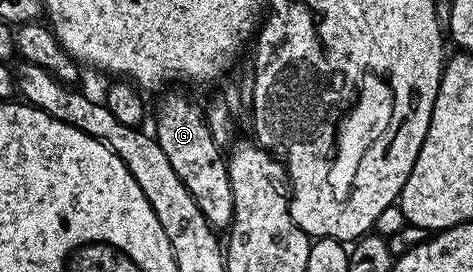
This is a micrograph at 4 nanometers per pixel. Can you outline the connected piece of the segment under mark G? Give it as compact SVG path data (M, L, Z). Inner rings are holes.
M167 91L158 104L158 132L156 139L160 150L168 154L168 162L172 162L172 170L180 174L180 182L188 186L188 194L196 198L196 206L208 218L210 225L216 230L226 230L234 222L234 195L232 182L226 169L228 163L223 149L213 141L203 112L203 105L194 101L186 92Z

